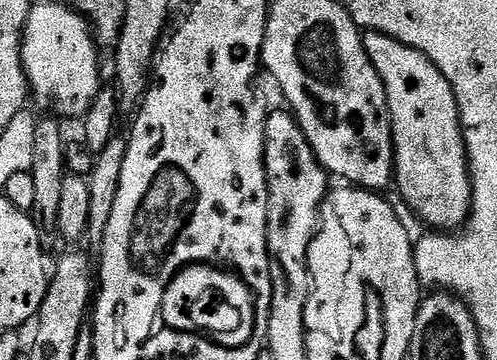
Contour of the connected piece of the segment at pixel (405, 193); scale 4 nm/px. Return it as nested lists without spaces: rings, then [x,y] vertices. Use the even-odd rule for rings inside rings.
[[[365,31],[363,42],[367,57],[383,81],[389,102],[395,187],[423,222],[441,233],[456,232],[465,226],[470,215],[472,185],[453,86],[422,51],[408,47],[384,31]]]

